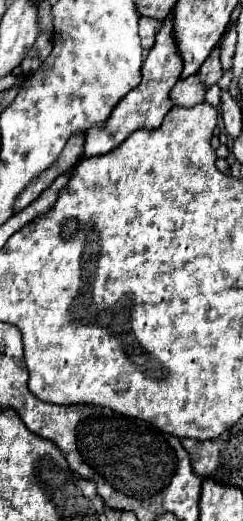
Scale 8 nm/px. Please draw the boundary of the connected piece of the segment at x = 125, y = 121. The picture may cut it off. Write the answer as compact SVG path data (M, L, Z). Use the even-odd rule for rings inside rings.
M167 18L163 28L157 32L155 36L155 46L151 48L149 56L143 62L143 70L141 70L141 82L137 88L133 88L111 112L109 122L103 128L93 128L87 130L85 136L85 146L83 146L83 156L81 158L93 158L93 156L101 156L111 152L113 148L117 148L125 138L129 138L135 130L155 130L161 126L165 114L173 108L171 100L169 100L169 92L175 86L175 82L179 80L179 74L183 70L183 62L175 50L175 40L173 40L173 18Z

